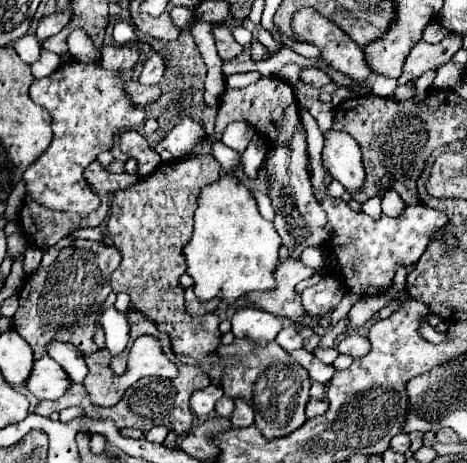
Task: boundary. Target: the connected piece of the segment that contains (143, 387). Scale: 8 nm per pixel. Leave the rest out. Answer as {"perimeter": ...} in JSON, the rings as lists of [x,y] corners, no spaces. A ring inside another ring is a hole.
{"perimeter":[[[181,365],[179,367],[179,375],[175,379],[147,377],[147,379],[141,379],[141,381],[133,383],[125,391],[123,399],[117,405],[113,405],[113,407],[97,407],[97,405],[91,405],[91,403],[85,403],[84,400],[90,400],[85,387],[82,384],[73,384],[66,391],[65,395],[59,399],[59,407],[57,407],[57,401],[43,401],[35,409],[35,413],[49,417],[51,411],[61,411],[61,409],[78,406],[89,417],[99,417],[99,419],[107,419],[109,417],[109,419],[113,419],[117,427],[133,427],[133,429],[139,429],[139,431],[149,431],[153,425],[163,423],[163,425],[167,425],[175,433],[185,433],[185,431],[191,429],[191,421],[193,421],[193,413],[189,409],[189,397],[195,391],[207,387],[209,383],[211,383],[211,379],[207,379],[207,375],[203,375],[197,367]]]}

